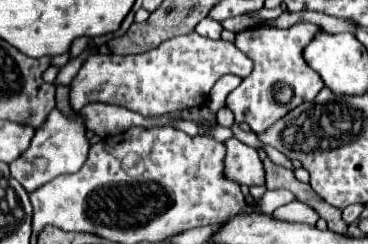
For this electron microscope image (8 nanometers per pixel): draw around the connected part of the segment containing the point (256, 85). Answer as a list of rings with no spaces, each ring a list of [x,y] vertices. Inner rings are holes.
[[[297,23],[287,29],[259,25],[237,33],[237,39],[234,40],[235,47],[239,47],[255,63],[251,77],[243,79],[241,85],[227,97],[227,107],[233,111],[237,123],[247,123],[255,135],[261,135],[279,119],[283,119],[291,109],[317,97],[317,93],[323,89],[323,79],[301,59],[303,57],[301,49],[305,49],[311,43],[311,37],[315,37],[317,31],[321,31],[317,25]],[[279,85],[291,87],[293,97],[289,103],[279,103],[275,99]]]

